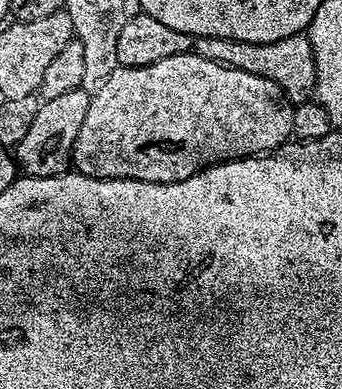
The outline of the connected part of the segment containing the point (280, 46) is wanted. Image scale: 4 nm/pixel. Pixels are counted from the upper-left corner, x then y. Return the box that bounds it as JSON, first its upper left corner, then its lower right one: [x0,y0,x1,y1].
[193,33,317,106]

